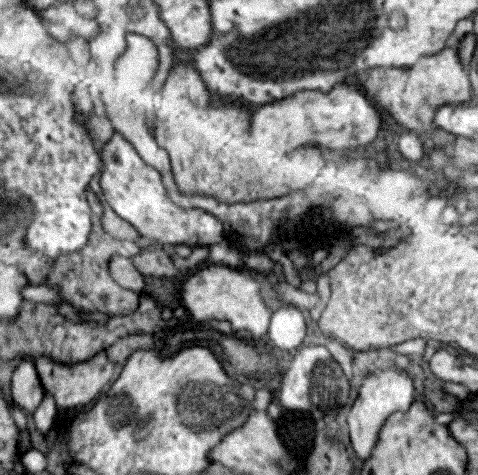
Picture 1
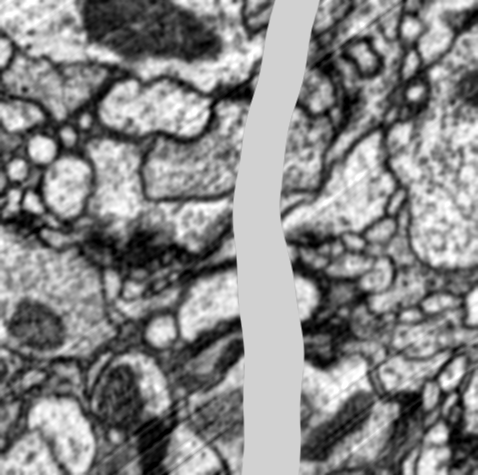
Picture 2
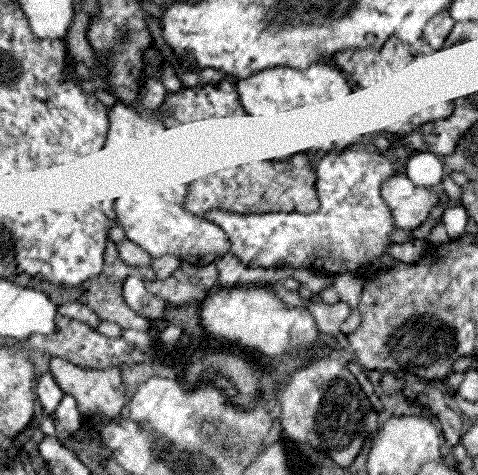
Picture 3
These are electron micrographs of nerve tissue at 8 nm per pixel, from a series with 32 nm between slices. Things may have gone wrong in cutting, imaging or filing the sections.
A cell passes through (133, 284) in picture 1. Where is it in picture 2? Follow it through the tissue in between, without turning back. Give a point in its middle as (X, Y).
(379, 279)

